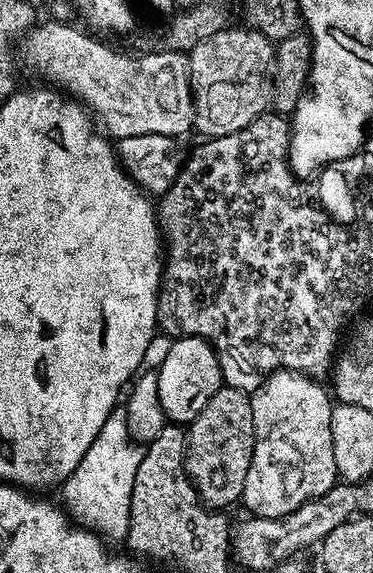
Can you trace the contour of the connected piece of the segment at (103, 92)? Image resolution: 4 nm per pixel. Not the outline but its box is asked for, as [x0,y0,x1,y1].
[24,18,194,141]

